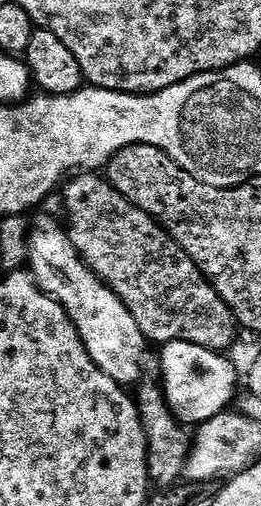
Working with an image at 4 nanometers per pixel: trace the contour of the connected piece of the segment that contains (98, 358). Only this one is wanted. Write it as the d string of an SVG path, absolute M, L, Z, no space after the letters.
M42 219L35 227L33 224L28 238L30 274L38 287L66 310L88 349L88 357L92 357L94 364L108 373L112 381L127 389L143 382L142 366L146 363L148 342L136 323L136 317L125 307L121 297L89 268L67 232L52 220Z

